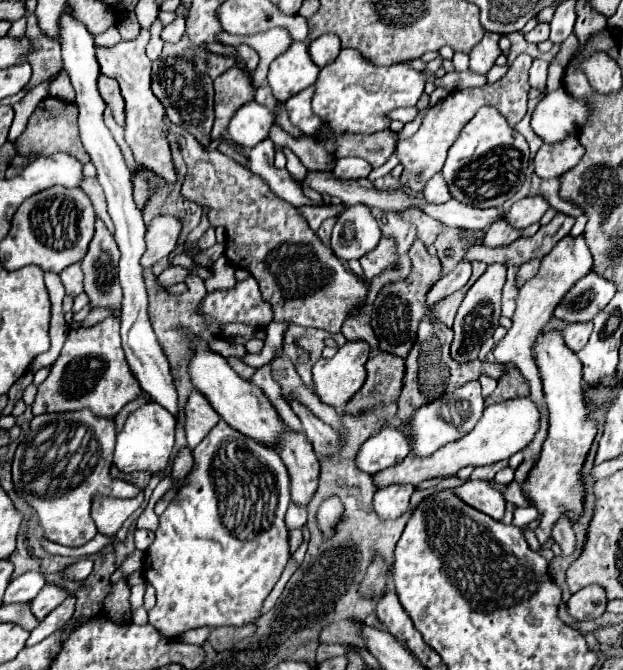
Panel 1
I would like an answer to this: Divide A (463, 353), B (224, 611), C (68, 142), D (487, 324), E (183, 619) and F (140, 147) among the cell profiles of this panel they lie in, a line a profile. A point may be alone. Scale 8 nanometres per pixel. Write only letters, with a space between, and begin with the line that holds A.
A D
B E
C
F

